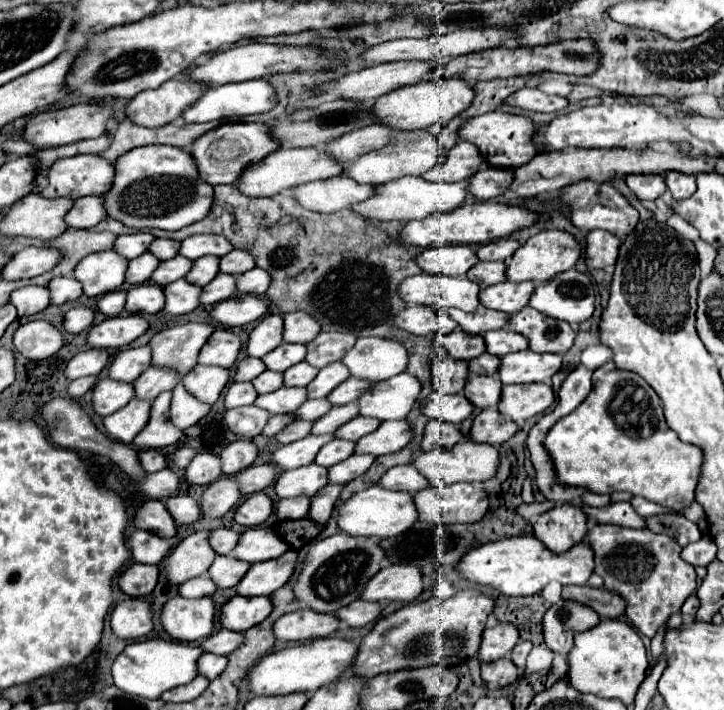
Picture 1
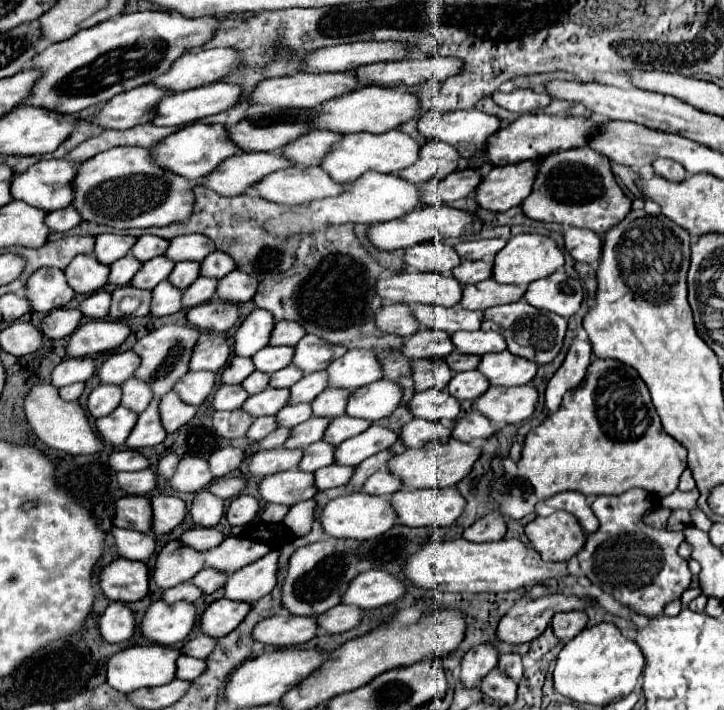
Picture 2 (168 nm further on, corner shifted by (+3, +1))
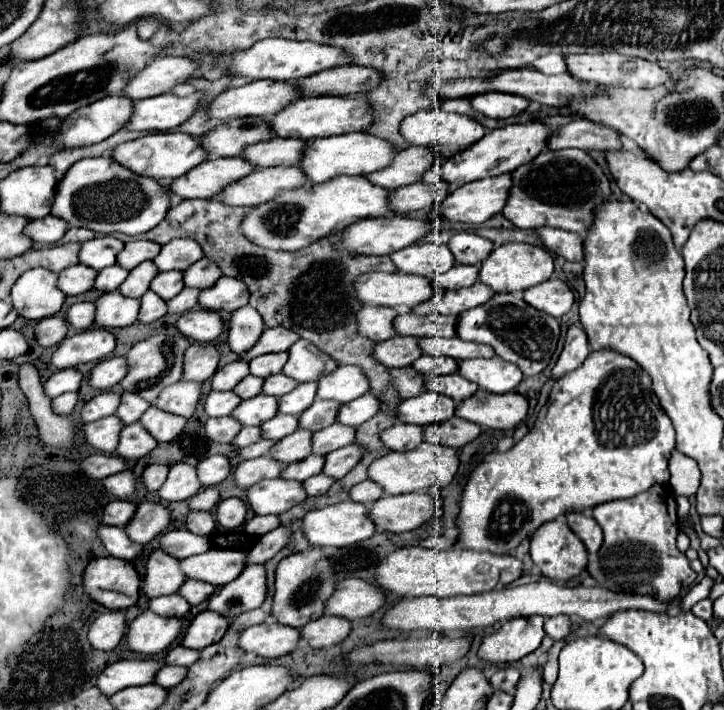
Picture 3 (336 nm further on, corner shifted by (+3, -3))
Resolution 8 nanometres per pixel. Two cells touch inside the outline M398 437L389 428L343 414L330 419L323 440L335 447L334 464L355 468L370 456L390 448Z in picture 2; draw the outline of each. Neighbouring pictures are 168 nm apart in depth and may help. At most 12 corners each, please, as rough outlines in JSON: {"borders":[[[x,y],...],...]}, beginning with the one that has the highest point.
{"borders":[[[343,414],[330,419],[323,440],[335,447],[365,432],[368,420]],[[371,424],[335,446],[334,464],[355,468],[398,437]]]}

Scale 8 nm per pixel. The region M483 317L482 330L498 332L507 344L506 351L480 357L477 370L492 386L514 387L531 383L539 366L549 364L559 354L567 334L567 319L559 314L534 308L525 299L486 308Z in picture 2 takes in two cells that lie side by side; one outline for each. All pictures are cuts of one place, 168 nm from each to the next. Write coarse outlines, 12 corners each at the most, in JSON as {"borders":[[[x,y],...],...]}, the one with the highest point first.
{"borders":[[[525,299],[483,311],[514,356],[549,364],[567,319]],[[506,350],[480,357],[492,386],[531,383],[536,363]]]}

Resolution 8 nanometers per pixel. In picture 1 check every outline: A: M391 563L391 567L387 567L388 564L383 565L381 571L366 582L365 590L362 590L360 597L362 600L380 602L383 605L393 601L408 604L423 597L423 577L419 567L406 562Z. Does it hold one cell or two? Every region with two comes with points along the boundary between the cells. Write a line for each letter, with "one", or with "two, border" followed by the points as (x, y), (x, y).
A: one

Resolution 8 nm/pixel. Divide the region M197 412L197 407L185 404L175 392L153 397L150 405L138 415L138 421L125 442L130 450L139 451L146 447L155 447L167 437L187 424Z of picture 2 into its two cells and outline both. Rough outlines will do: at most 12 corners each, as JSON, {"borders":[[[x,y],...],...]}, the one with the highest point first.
{"borders":[[[175,392],[160,397],[162,427],[170,435],[194,417],[197,407]],[[160,397],[138,415],[125,442],[139,451],[158,448],[167,433],[160,421]]]}

